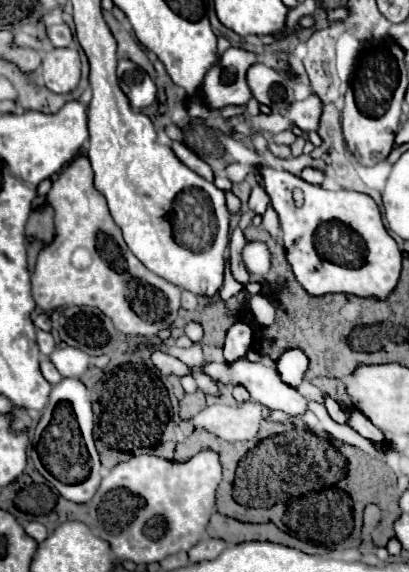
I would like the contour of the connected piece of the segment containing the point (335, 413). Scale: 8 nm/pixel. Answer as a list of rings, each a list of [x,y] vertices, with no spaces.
[[[325,396],[325,404],[330,417],[338,424],[347,424],[347,416],[340,405],[329,396]]]

